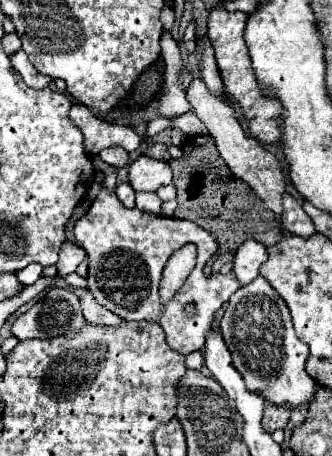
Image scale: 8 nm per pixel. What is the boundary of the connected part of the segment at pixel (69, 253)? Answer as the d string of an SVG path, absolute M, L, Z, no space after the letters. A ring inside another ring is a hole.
M65 241L65 243L61 245L61 251L59 251L57 275L59 275L59 277L65 277L65 275L73 273L83 259L85 259L85 251L81 251L81 247L75 245L73 241Z

